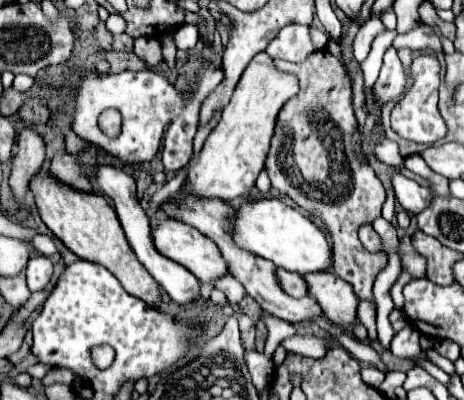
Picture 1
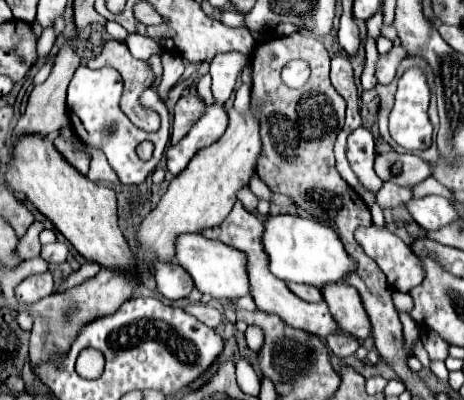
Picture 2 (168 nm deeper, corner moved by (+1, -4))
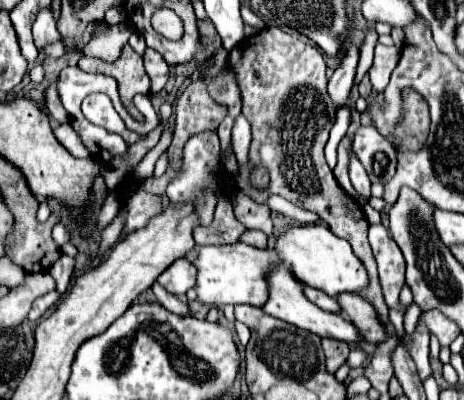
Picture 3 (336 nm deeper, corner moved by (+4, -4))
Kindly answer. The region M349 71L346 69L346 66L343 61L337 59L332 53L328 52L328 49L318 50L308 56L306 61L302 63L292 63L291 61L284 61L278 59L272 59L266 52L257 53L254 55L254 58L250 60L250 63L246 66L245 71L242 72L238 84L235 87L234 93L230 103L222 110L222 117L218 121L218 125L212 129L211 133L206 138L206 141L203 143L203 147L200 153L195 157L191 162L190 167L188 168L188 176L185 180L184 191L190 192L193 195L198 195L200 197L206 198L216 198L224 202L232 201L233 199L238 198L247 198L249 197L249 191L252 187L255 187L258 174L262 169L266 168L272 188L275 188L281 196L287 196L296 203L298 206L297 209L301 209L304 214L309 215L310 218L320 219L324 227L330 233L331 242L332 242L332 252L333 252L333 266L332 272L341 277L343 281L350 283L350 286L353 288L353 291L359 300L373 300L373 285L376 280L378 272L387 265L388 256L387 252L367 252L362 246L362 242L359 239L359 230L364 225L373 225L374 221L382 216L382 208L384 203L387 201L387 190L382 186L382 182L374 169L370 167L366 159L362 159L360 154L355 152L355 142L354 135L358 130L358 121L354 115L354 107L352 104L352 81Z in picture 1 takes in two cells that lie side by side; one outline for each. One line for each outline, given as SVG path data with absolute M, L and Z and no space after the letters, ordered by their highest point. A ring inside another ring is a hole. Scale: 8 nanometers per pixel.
M328 49L318 50L308 56L302 63L274 60L274 66L279 70L291 73L299 79L299 93L279 110L274 136L265 168L267 169L272 188L281 196L287 196L296 203L310 218L320 219L330 233L333 252L332 272L350 283L359 300L373 300L373 285L378 272L387 265L387 252L367 252L359 239L359 230L364 225L373 225L382 216L382 208L387 201L387 190L374 169L366 159L355 152L354 135L358 130L358 121L354 115L352 104L352 81L349 71L343 61L337 59Z
M266 52L257 53L242 72L230 103L222 110L218 125L203 143L200 153L191 162L184 191L224 202L249 197L265 161L274 136L279 110L299 93L299 79L279 71Z

